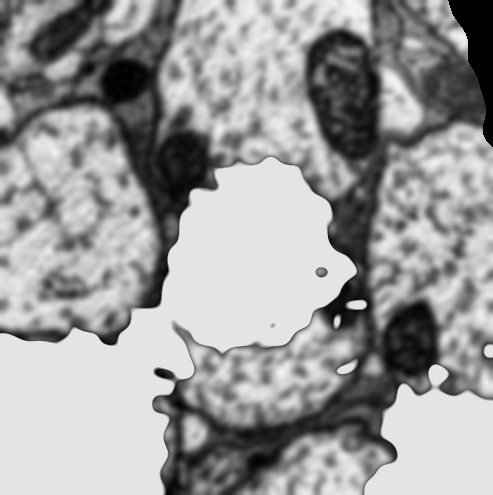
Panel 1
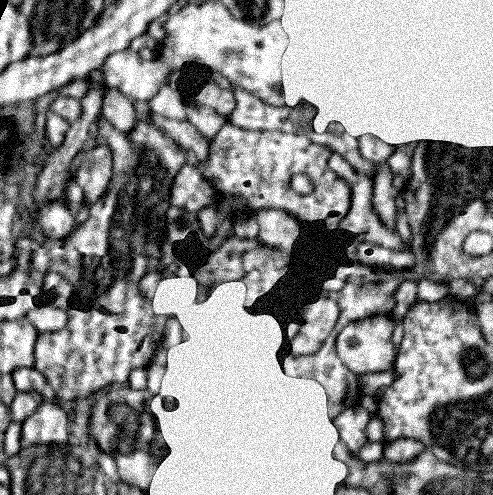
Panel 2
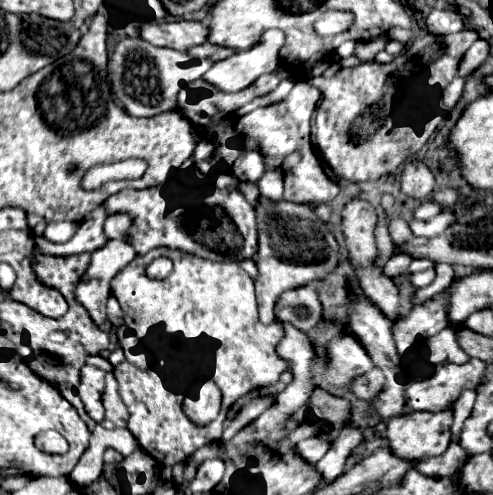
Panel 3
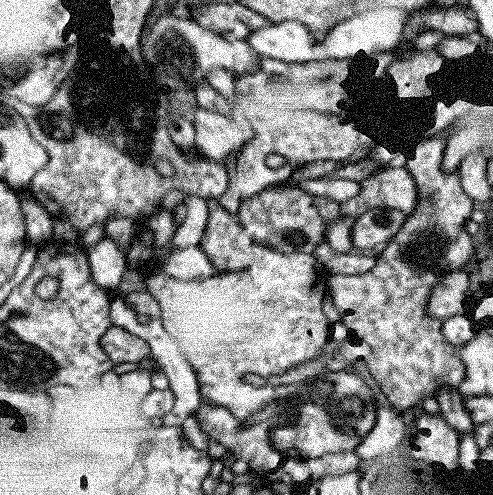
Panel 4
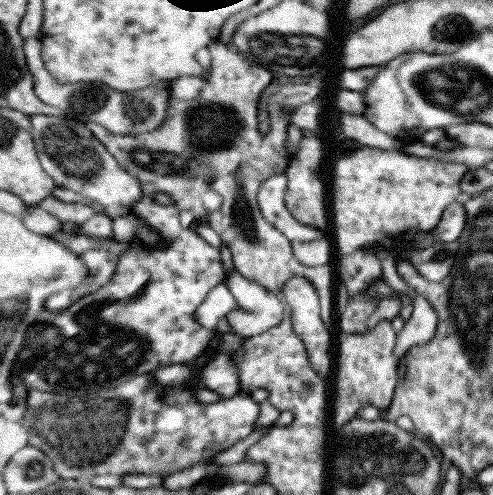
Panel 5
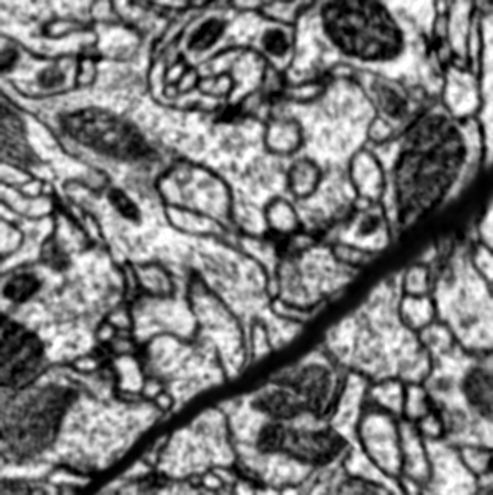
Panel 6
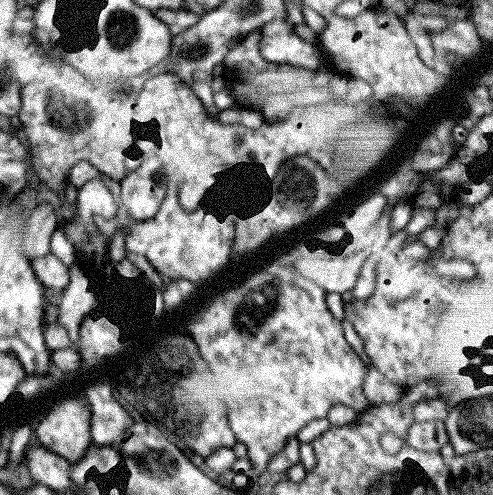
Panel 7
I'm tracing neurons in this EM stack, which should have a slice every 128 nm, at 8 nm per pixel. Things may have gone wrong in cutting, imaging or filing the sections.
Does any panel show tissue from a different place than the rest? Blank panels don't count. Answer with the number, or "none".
1

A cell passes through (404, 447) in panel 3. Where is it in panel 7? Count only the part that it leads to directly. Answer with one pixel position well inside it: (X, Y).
(65, 433)

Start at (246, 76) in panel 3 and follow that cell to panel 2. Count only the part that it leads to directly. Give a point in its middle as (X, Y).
(267, 62)

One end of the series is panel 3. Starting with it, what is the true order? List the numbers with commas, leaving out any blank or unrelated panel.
3, 4, 2, 5, 6, 7

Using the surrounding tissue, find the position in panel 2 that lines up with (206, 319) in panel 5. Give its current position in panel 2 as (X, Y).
(400, 376)

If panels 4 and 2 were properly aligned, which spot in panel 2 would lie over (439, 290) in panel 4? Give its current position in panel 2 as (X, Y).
(81, 287)

